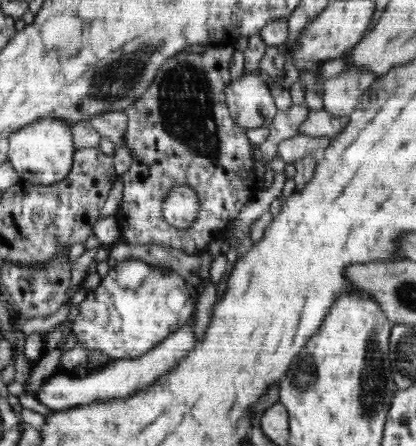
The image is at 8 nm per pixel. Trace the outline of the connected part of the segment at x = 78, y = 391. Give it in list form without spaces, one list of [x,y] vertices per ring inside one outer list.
[[[191,315],[189,319],[191,321],[188,320],[185,327],[181,327],[175,335],[168,335],[153,349],[147,351],[146,354],[140,355],[138,359],[115,361],[115,363],[104,365],[92,371],[84,378],[72,378],[63,371],[56,372],[35,393],[39,403],[43,403],[45,407],[58,412],[71,409],[76,405],[124,398],[131,395],[135,390],[149,387],[157,377],[167,373],[169,369],[173,369],[179,363],[179,359],[183,359],[187,355],[189,349],[193,349],[195,333],[191,329],[193,329],[193,323],[195,323],[195,316]]]

